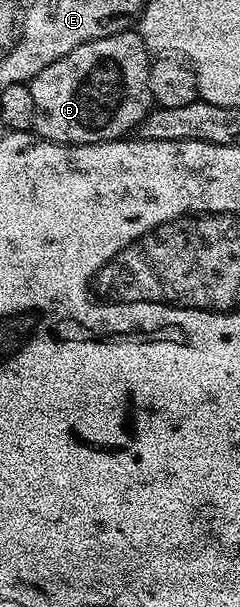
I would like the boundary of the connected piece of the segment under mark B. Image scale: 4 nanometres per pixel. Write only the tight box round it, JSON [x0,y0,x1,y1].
[28,29,154,145]

